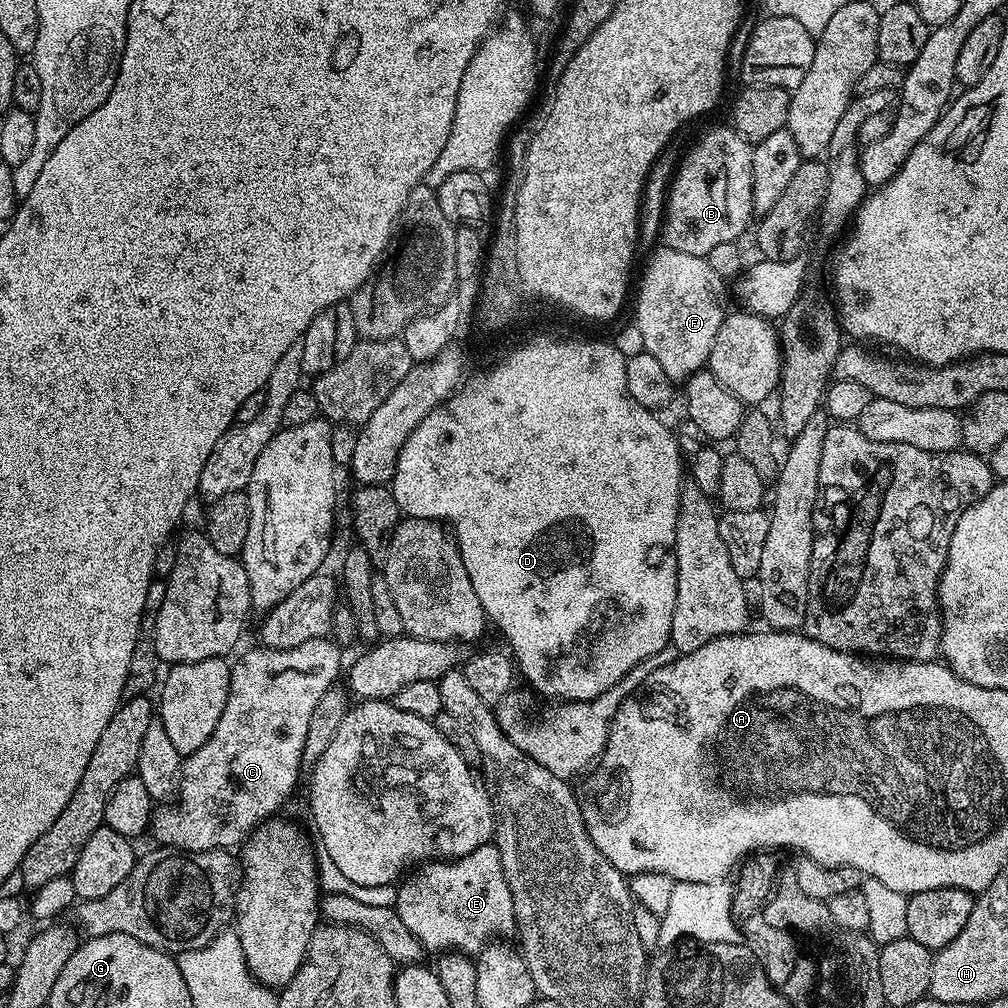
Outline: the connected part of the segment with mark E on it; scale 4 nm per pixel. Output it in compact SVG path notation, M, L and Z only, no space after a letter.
M495 843L478 846L457 860L425 862L409 871L398 887L394 901L398 918L429 953L479 954L493 938L508 938L504 936L516 932L514 898Z

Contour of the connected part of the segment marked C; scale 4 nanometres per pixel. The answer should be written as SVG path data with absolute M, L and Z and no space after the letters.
M335 639L311 640L302 642L302 646L293 648L266 648L256 646L253 652L248 652L237 664L231 665L230 674L230 698L226 698L226 710L222 710L222 718L218 718L218 726L214 726L214 734L198 750L194 750L189 756L183 757L180 766L180 787L174 797L174 802L165 803L157 807L152 814L150 825L151 835L156 835L155 843L165 848L178 848L182 852L201 852L202 850L232 850L243 845L244 841L252 835L252 831L263 824L265 820L273 817L280 807L288 800L288 795L296 788L300 780L300 768L305 767L304 747L306 746L306 729L310 727L310 714L314 714L314 706L318 706L322 694L330 690L337 683L336 675L340 672L341 645Z

